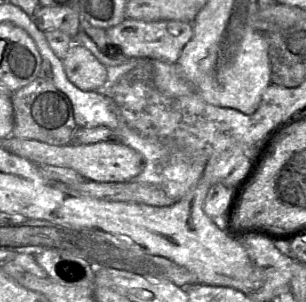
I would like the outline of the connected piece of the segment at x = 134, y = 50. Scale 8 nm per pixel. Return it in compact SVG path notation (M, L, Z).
M125 19L106 29L106 41L117 53L128 58L155 59L175 63L193 36L193 23L179 20Z

